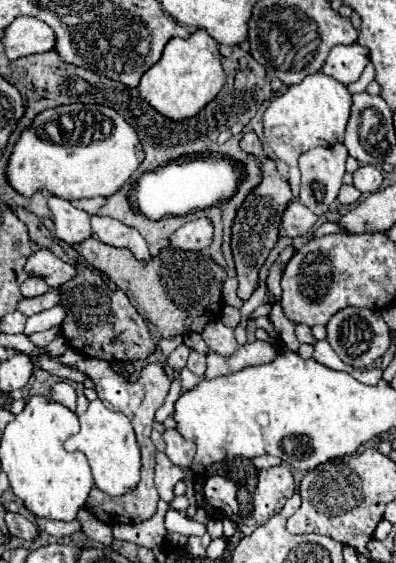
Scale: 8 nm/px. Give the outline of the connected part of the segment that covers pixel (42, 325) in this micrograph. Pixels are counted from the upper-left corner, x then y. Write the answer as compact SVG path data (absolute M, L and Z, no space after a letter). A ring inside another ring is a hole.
M55 305L47 311L41 311L41 313L35 313L31 317L27 317L27 323L25 323L25 335L31 335L31 333L37 333L37 331L47 331L51 327L59 327L61 321L65 317L65 309L61 305Z

